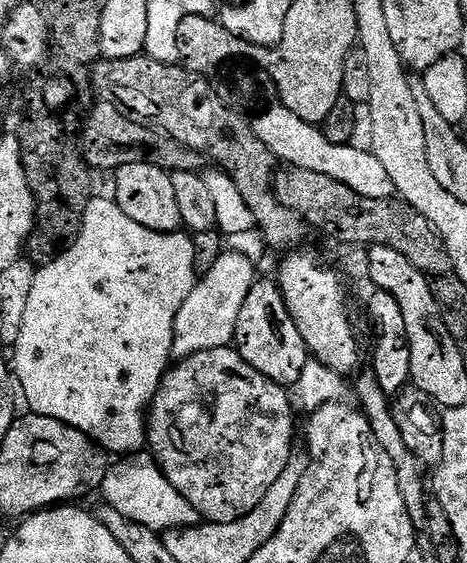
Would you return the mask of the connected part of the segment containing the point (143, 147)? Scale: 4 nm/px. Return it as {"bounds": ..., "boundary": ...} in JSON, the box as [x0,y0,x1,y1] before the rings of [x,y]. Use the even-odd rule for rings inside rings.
{"bounds":[80,101,204,173],"boundary":[[[101,101],[95,102],[95,104],[90,115],[88,111],[85,116],[80,136],[82,157],[86,161],[86,166],[95,172],[113,173],[124,165],[136,165],[137,163],[156,165],[171,173],[175,171],[201,172],[203,170],[204,157],[198,151],[188,149],[184,145],[180,145],[180,141],[170,139],[144,125],[136,125],[136,121],[128,121],[128,117],[124,117],[124,113],[120,113],[120,109],[116,109],[116,105]]]}

